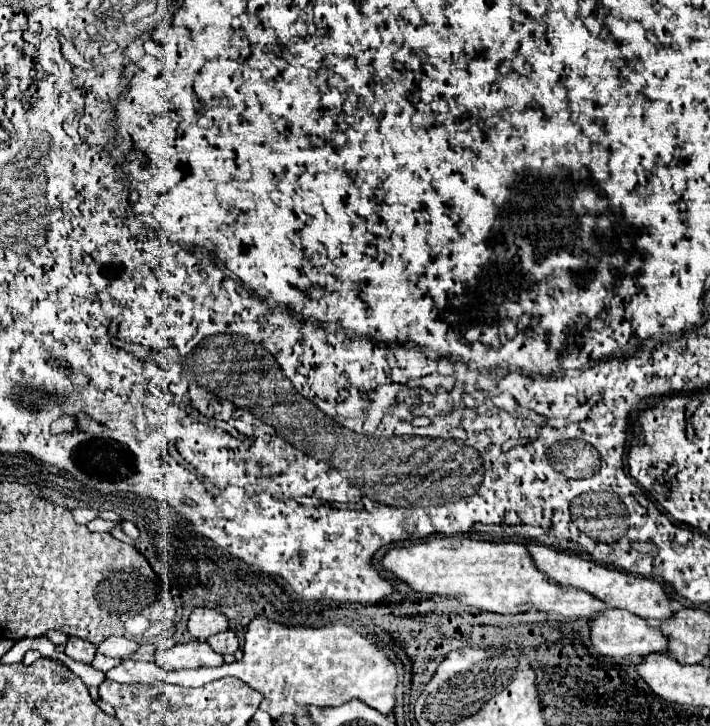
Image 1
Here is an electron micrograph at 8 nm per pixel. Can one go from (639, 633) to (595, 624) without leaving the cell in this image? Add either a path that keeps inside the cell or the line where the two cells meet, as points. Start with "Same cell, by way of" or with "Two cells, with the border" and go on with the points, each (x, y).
Same cell, by way of (616, 631)

